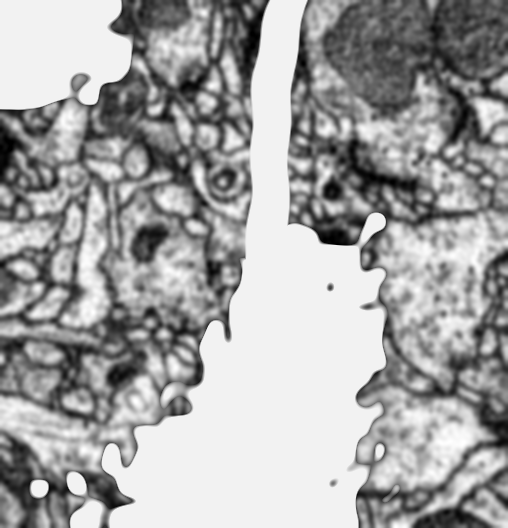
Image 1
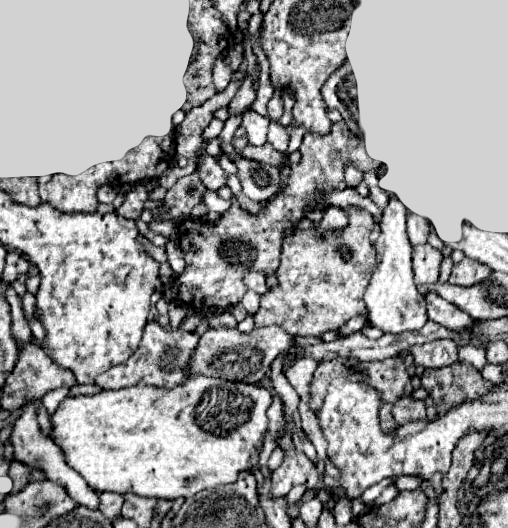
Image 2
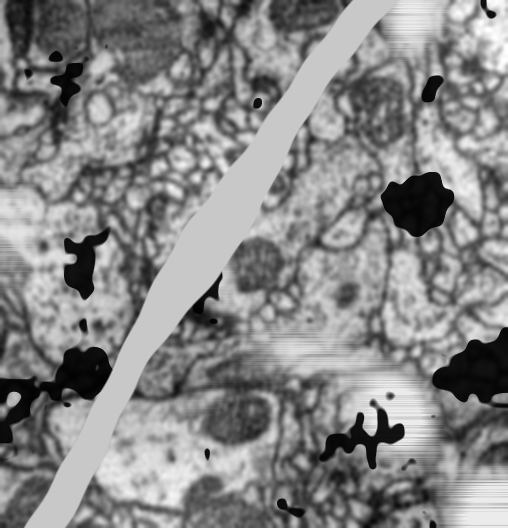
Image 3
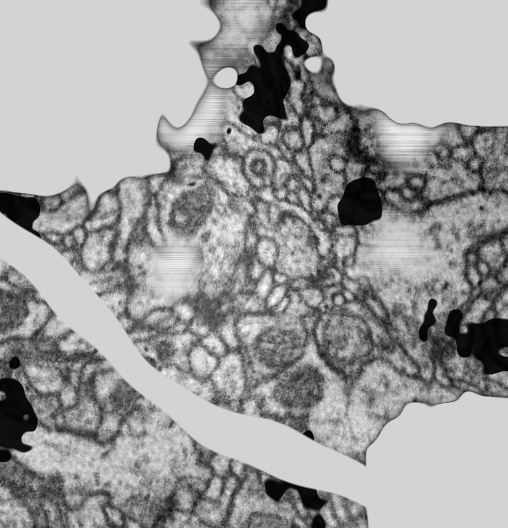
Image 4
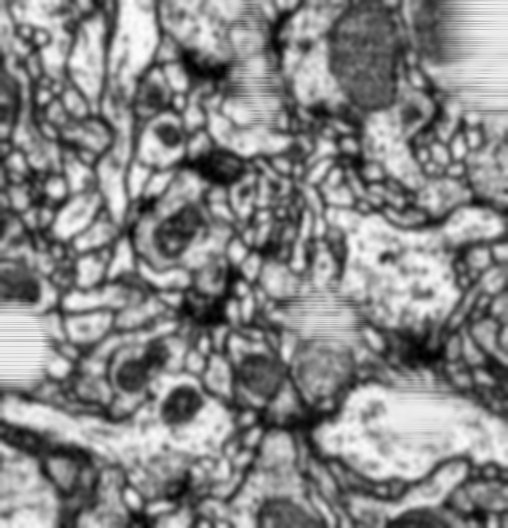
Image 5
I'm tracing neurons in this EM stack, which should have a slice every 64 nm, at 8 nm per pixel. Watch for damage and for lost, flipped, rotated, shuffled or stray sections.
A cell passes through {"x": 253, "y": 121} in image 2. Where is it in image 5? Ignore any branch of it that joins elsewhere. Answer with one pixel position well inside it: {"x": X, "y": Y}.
{"x": 274, "y": 177}

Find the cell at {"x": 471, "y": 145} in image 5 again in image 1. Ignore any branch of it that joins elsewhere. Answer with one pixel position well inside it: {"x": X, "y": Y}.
{"x": 502, "y": 136}

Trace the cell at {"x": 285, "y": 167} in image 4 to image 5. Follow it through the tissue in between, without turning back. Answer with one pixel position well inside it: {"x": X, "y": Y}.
{"x": 265, "y": 191}

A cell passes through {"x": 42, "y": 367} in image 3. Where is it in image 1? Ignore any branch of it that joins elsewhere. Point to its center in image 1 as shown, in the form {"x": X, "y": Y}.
{"x": 487, "y": 377}

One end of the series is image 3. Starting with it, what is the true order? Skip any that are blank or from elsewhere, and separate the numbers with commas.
3, 2, 1, 4, 5

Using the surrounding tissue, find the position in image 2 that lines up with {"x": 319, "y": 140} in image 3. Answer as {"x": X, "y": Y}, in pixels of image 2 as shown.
{"x": 308, "y": 133}

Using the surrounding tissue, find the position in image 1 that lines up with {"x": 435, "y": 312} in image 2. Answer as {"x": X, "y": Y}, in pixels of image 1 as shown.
{"x": 50, "y": 310}

